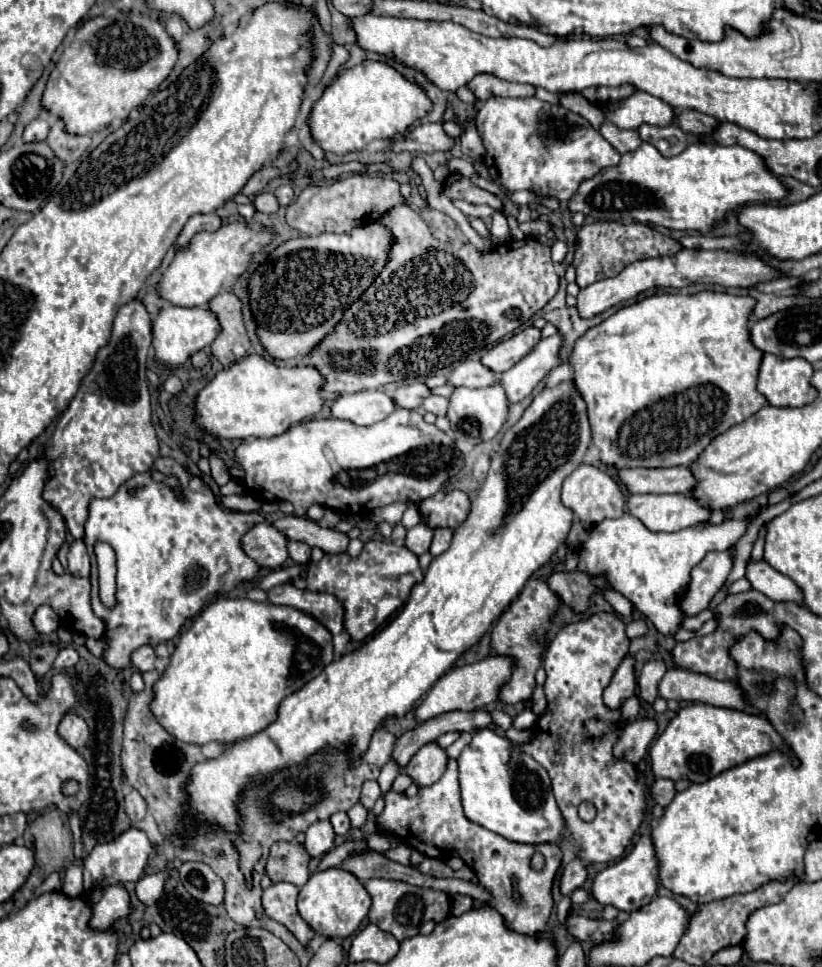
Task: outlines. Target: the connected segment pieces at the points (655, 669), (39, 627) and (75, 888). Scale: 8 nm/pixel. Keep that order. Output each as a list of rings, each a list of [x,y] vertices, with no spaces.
[[[651,660],[643,666],[643,672],[639,676],[639,698],[653,704],[659,694],[659,682],[665,676],[667,668],[659,660]]]
[[[39,606],[33,614],[33,626],[39,634],[51,634],[57,630],[57,614],[51,606]]]
[[[73,860],[67,868],[65,868],[65,878],[61,884],[61,890],[67,896],[81,896],[83,894],[83,864]]]

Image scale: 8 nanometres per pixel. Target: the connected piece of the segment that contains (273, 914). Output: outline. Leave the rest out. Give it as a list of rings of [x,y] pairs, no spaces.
[[[287,882],[271,884],[263,892],[263,908],[269,918],[287,926],[287,930],[291,930],[291,934],[303,946],[307,946],[315,932],[297,912],[297,894],[299,894],[299,888],[295,884],[287,884]]]

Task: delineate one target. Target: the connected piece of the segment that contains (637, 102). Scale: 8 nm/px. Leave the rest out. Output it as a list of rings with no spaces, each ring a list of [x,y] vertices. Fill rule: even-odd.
[[[635,92],[629,98],[607,104],[605,118],[613,122],[619,128],[637,130],[641,124],[653,124],[653,126],[669,126],[675,122],[675,110],[663,102],[661,98],[655,98],[647,92]]]

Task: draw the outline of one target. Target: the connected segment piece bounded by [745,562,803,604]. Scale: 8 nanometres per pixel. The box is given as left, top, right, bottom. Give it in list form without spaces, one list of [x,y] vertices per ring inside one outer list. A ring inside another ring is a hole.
[[[767,562],[747,564],[745,578],[751,582],[751,586],[759,592],[763,592],[767,598],[775,602],[795,602],[803,604],[803,590],[785,574],[779,574],[775,568],[771,568]]]

